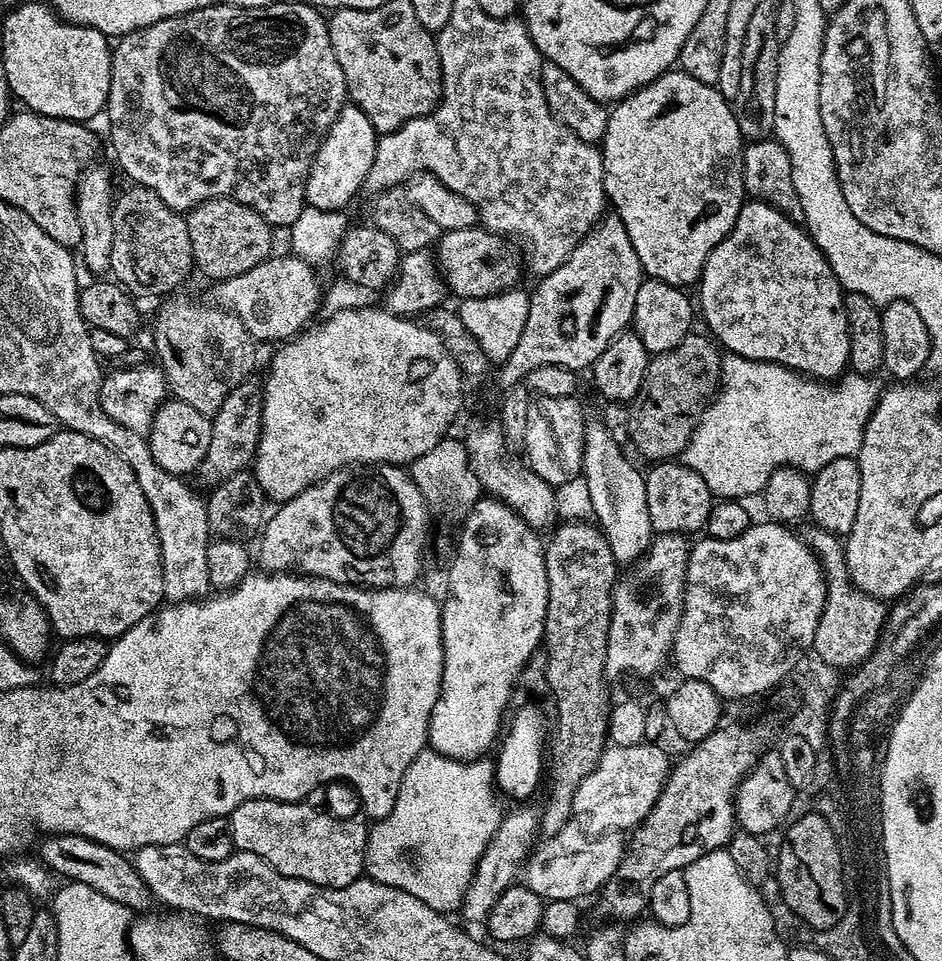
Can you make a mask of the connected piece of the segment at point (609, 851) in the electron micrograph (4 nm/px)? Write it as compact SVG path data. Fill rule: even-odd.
M565 830L547 839L527 859L522 868L522 880L534 894L544 901L575 900L583 901L583 896L599 893L618 870L624 860L626 840L621 833L585 834L583 831ZM624 839L624 840L623 840Z

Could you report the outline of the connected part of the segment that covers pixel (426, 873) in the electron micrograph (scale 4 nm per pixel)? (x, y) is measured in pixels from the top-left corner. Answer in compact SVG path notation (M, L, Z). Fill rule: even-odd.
M431 750L420 752L418 758L414 758L414 762L410 762L410 766L402 778L398 798L394 802L394 810L390 810L390 814L386 814L381 820L375 821L369 827L368 848L364 851L364 867L367 879L377 880L386 886L394 886L398 890L406 890L406 894L414 894L414 898L418 898L418 902L426 902L426 906L430 906L436 912L448 914L451 913L451 908L459 909L464 903L464 892L468 889L469 882L472 881L476 864L482 858L488 843L494 838L494 834L500 825L502 811L500 812L500 804L496 801L496 798L498 799L498 789L494 783L494 764L491 759L489 761L488 758L452 760L450 757L441 754L441 752Z

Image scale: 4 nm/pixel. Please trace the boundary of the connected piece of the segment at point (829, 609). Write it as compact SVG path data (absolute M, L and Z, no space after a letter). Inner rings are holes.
M809 527L808 533L803 533L802 539L809 548L815 552L820 563L824 565L824 578L828 581L828 597L824 603L822 614L816 623L814 630L814 642L811 651L816 652L815 659L830 666L845 670L855 670L865 659L873 654L877 649L877 644L886 627L886 621L890 616L889 605L876 596L868 596L859 590L848 590L844 596L844 584L846 588L846 569L844 567L844 546L845 541L835 532L827 532L825 528Z

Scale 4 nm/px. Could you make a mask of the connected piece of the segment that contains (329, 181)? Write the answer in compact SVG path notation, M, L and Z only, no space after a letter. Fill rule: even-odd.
M351 102L345 103L312 160L306 178L305 201L319 210L347 209L347 204L364 188L364 179L374 162L377 139L378 134L364 111Z

